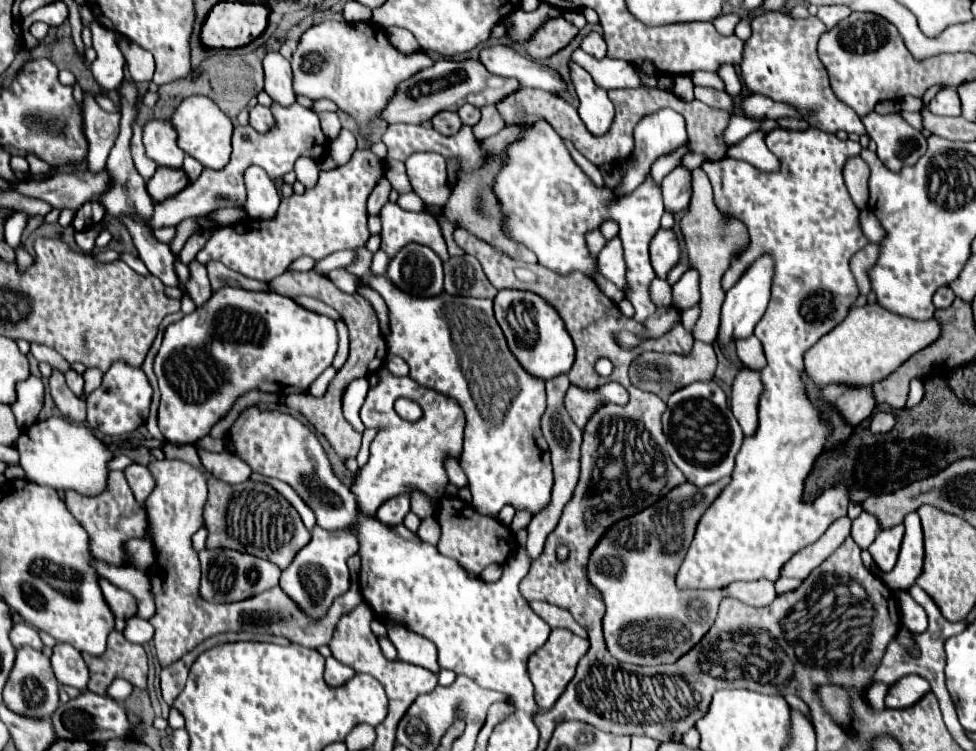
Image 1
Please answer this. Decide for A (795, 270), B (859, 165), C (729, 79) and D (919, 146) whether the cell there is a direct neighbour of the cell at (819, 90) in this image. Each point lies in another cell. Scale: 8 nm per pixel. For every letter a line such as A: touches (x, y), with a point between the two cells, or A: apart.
A: touches (821, 130)
B: apart
C: touches (739, 76)
D: touches (863, 125)

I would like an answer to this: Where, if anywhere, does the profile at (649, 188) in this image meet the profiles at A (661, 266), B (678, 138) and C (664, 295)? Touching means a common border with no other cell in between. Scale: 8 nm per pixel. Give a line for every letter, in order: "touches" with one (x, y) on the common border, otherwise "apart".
A: touches (649, 253)
B: touches (632, 191)
C: touches (649, 293)

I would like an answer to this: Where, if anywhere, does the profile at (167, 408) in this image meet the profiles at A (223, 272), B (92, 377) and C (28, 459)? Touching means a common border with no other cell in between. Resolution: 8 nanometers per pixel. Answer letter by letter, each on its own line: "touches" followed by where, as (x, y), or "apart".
A: touches (242, 288)
B: apart
C: apart

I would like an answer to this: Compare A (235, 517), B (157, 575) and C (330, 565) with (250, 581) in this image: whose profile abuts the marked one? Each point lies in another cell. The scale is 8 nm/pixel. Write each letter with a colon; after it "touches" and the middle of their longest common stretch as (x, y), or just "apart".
A: touches (248, 554)
B: touches (223, 603)
C: touches (279, 578)

